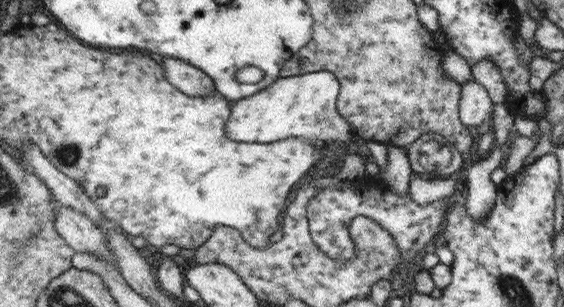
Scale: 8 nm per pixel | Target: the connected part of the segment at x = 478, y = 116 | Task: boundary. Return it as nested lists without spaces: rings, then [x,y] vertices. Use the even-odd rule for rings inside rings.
[[[474,77],[461,85],[463,97],[460,98],[460,118],[464,125],[479,127],[486,118],[492,116],[492,100],[488,91]]]

